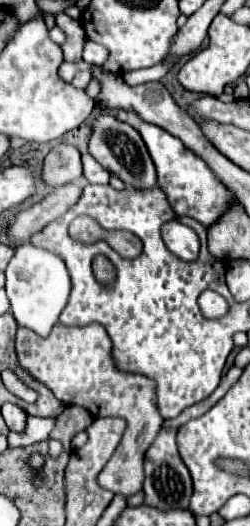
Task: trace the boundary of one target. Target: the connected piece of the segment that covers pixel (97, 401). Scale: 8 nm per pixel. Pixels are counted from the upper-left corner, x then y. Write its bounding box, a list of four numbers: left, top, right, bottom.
[17,323,163,497]

